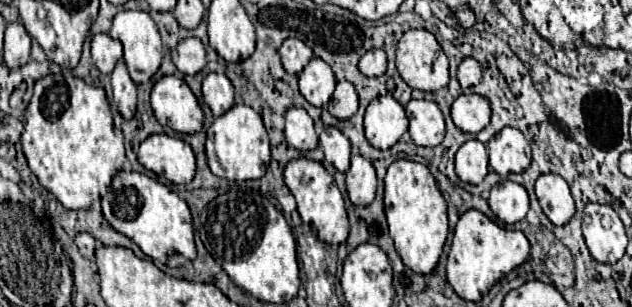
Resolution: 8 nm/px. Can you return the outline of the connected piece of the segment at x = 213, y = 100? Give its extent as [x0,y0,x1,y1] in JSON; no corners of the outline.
[203,73,235,117]

